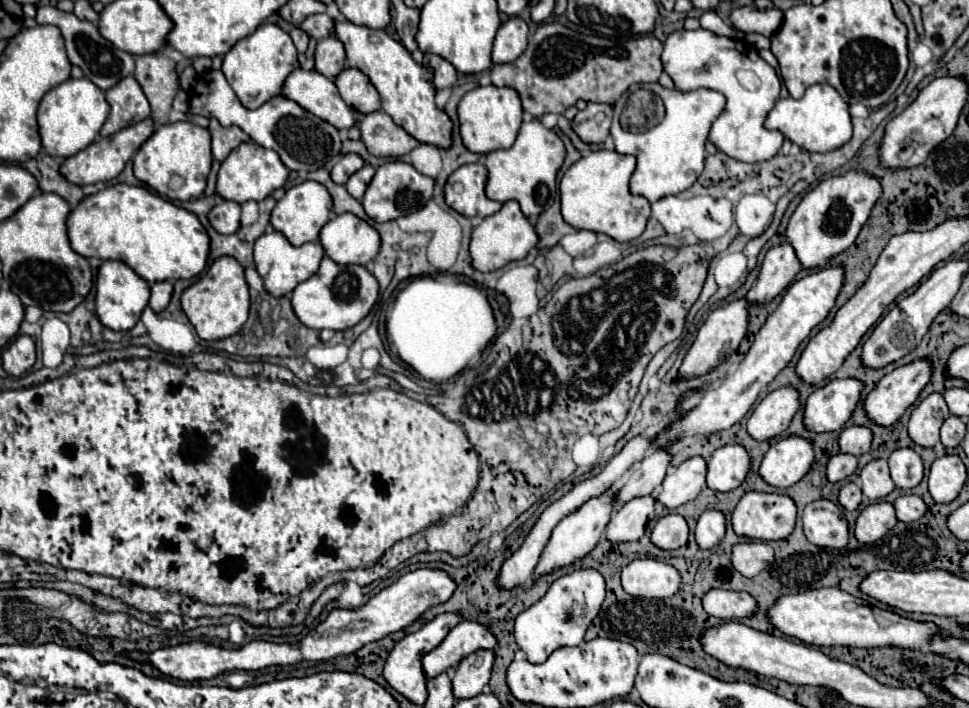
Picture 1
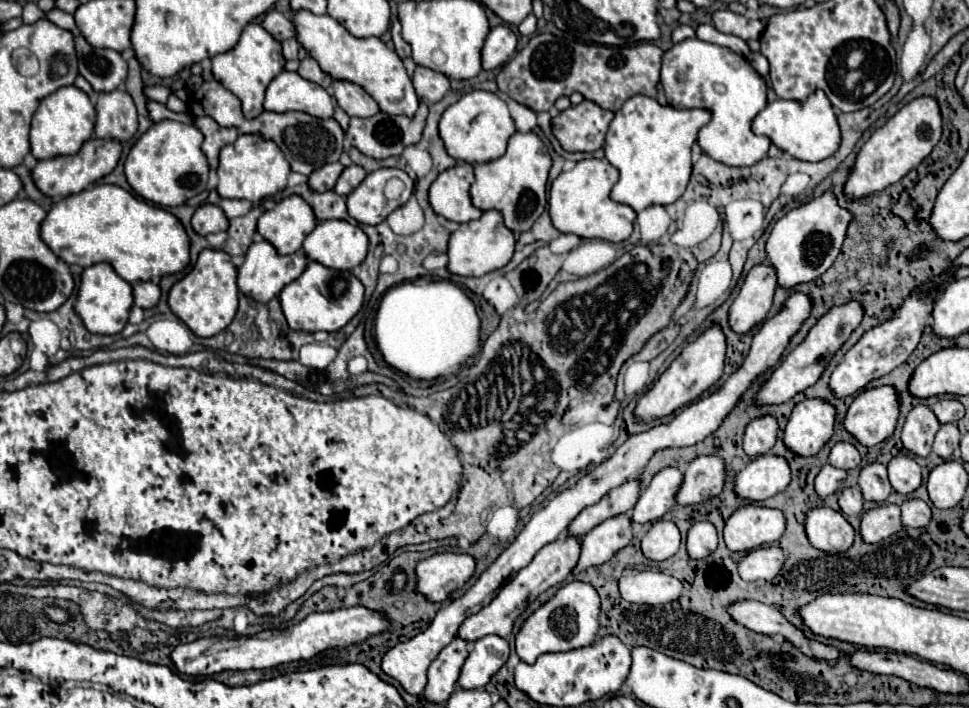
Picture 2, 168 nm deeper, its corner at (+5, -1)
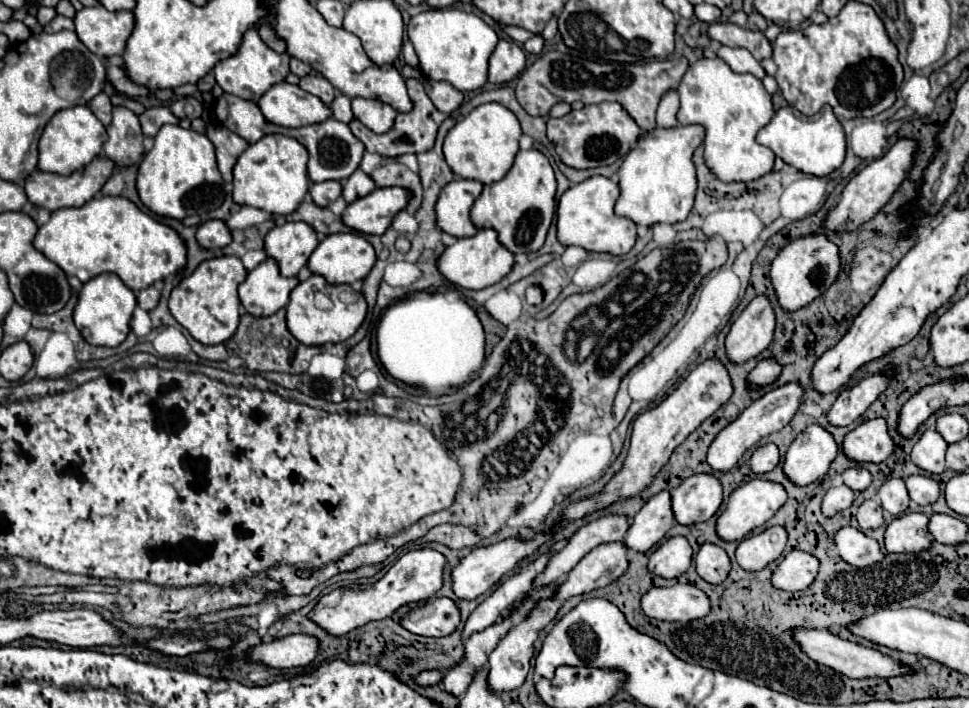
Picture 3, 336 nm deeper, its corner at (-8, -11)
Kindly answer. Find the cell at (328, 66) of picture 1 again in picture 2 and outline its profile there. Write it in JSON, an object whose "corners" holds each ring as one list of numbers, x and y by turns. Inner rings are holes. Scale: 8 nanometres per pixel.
{"corners":[[306,56,306,58,300,62,298,74,300,74,302,78,306,78,306,80,322,86,322,88,326,88,326,90,328,90,330,84,332,84,332,78,330,78,326,72,322,72,320,66,318,66,318,62,316,62,314,58,310,58,310,56]]}

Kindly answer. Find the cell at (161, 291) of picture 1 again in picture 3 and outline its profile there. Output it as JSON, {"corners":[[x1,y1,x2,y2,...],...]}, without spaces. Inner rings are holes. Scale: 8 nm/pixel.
{"corners":[[149,286,141,292,137,292,137,306,139,308,151,312,153,308,157,308,157,304,159,304,159,290,155,286]]}

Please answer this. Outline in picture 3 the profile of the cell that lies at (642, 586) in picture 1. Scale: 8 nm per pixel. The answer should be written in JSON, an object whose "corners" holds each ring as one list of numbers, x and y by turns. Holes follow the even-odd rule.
{"corners":[[691,584,651,588,641,596,641,610,655,620,689,622,709,614,709,598]]}

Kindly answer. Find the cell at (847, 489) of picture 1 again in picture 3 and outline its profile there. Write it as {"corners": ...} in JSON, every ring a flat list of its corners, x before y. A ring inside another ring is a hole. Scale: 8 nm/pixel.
{"corners":[[865,500,857,510,857,522,863,530,873,530,883,524,883,508,877,500]]}

